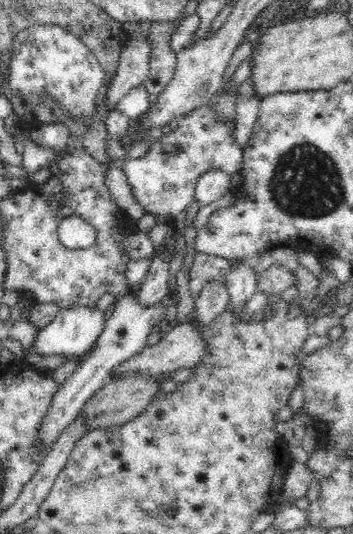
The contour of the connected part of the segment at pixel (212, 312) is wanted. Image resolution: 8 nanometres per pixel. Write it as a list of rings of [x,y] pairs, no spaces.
[[[223,282],[207,283],[199,297],[194,300],[194,312],[196,319],[193,322],[197,326],[211,326],[213,321],[228,310],[230,295],[226,284]]]

